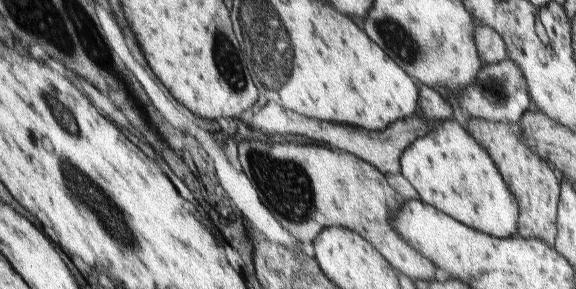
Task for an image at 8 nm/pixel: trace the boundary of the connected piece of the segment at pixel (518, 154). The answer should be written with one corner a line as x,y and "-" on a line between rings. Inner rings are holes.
469,119
468,132
494,161
503,181
514,195
519,210
516,236
538,239
555,248
558,236
557,216
560,207
560,184
552,168
525,144
523,130
518,123
495,123
484,119

